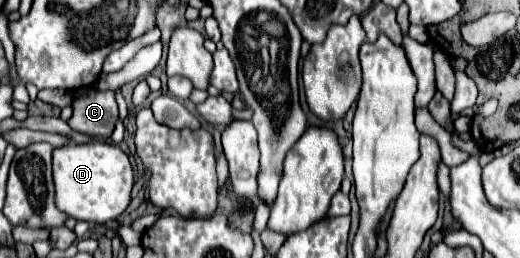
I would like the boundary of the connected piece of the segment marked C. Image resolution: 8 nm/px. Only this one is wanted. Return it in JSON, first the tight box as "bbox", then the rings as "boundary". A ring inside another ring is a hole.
{"bbox":[69,90,119,138],"boundary":[[[83,90],[79,98],[73,102],[73,116],[69,126],[75,132],[83,132],[87,136],[111,138],[115,122],[119,120],[119,110],[115,102],[115,94],[111,90]]]}

